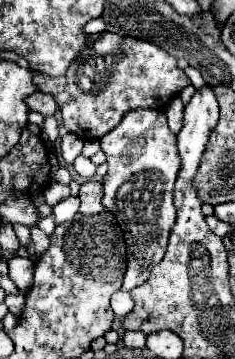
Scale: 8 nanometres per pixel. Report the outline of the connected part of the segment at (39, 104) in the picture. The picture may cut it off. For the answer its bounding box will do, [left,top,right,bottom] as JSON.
[26,91,58,117]

